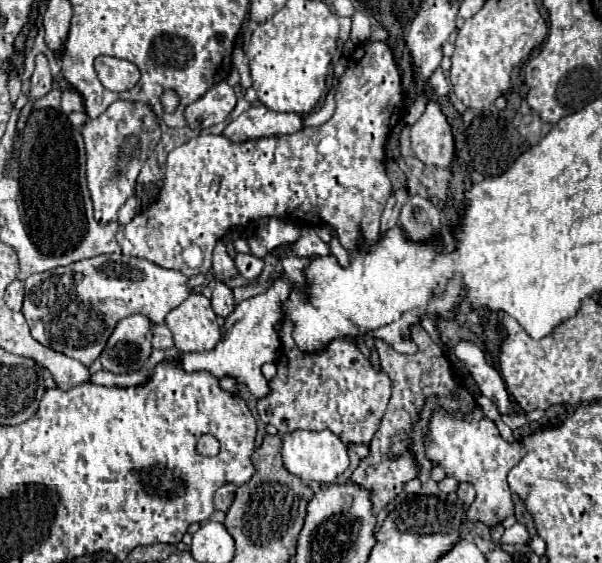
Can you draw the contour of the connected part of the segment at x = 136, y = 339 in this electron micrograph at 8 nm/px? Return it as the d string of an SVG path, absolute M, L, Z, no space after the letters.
M142 314L128 316L118 322L106 348L100 354L104 370L126 374L140 370L152 354L152 322Z

